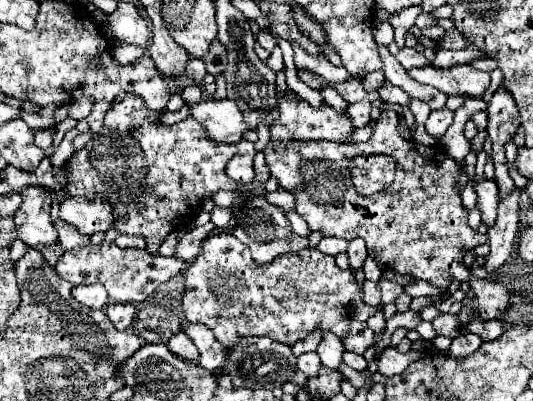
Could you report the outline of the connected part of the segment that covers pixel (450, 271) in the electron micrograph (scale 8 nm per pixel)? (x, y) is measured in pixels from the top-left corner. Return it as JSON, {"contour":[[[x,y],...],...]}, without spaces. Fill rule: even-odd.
{"contour":[[[386,109],[370,137],[370,141],[361,143],[346,143],[340,145],[336,141],[274,141],[264,147],[266,167],[270,171],[270,177],[278,181],[278,185],[294,195],[296,201],[296,213],[306,219],[308,227],[312,231],[320,231],[322,237],[342,237],[346,241],[352,241],[356,237],[362,237],[368,247],[368,255],[376,259],[380,265],[386,265],[392,271],[408,273],[412,277],[420,277],[436,287],[448,289],[450,283],[468,283],[470,289],[476,293],[466,307],[460,309],[460,329],[464,329],[474,319],[474,307],[478,307],[480,317],[484,321],[502,319],[508,303],[510,303],[510,291],[502,283],[478,279],[472,275],[472,271],[464,265],[464,253],[476,249],[478,245],[488,243],[488,237],[478,233],[476,229],[470,229],[468,225],[468,209],[462,205],[462,195],[456,185],[456,179],[460,173],[466,173],[464,161],[452,159],[442,145],[430,145],[424,147],[416,143],[414,139],[404,139],[398,135],[398,113],[394,109]],[[358,155],[388,155],[396,161],[396,177],[394,181],[380,193],[374,193],[370,197],[362,197],[356,193],[352,185],[350,175],[350,163]]]}

